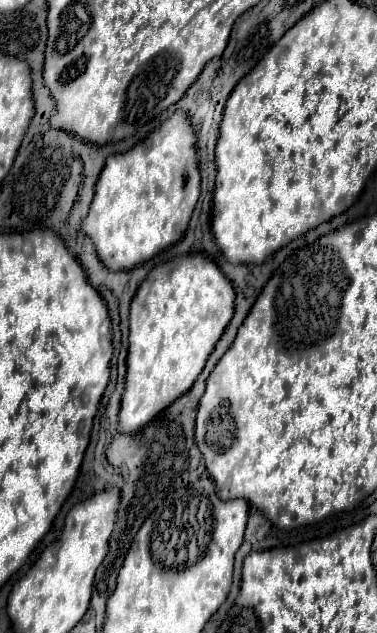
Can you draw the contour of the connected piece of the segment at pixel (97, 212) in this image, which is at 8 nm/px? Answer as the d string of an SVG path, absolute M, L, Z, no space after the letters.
M176 111L146 141L106 159L82 229L92 239L100 261L108 269L132 269L182 239L198 195L200 169L196 133L190 117L184 111Z

